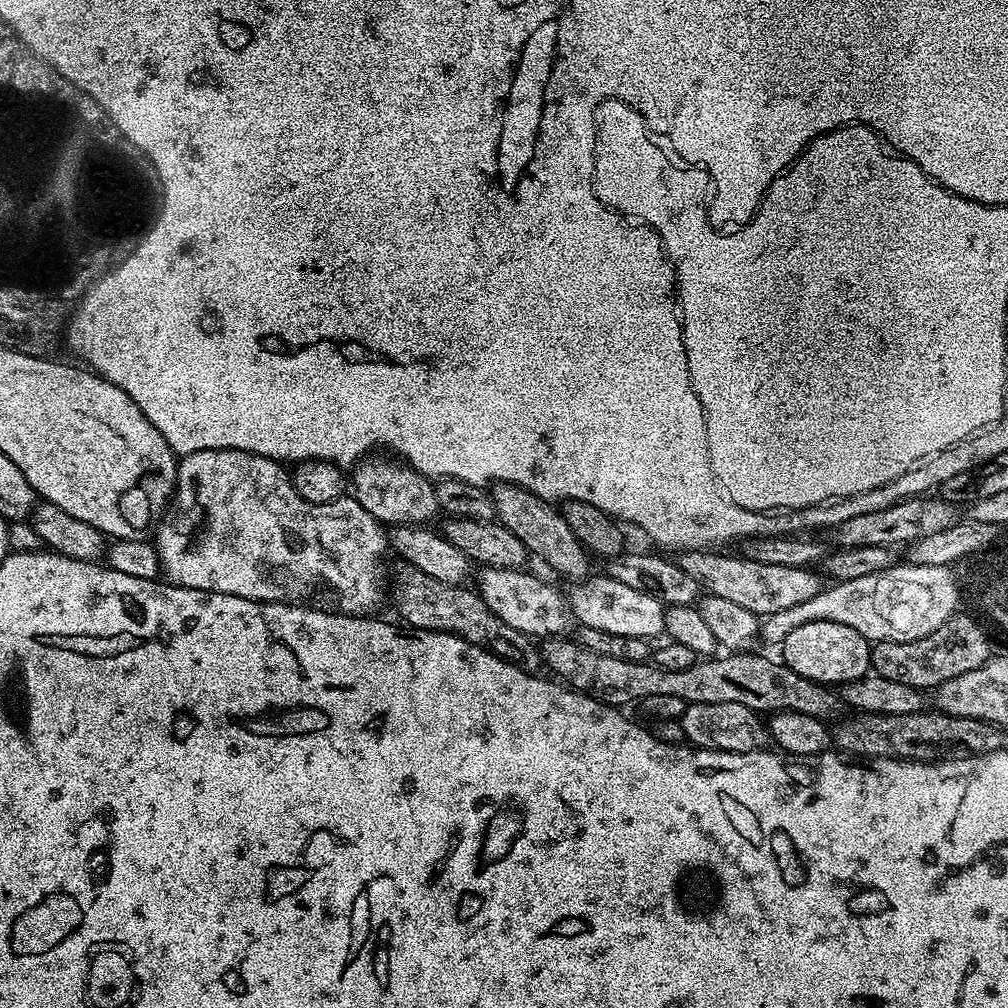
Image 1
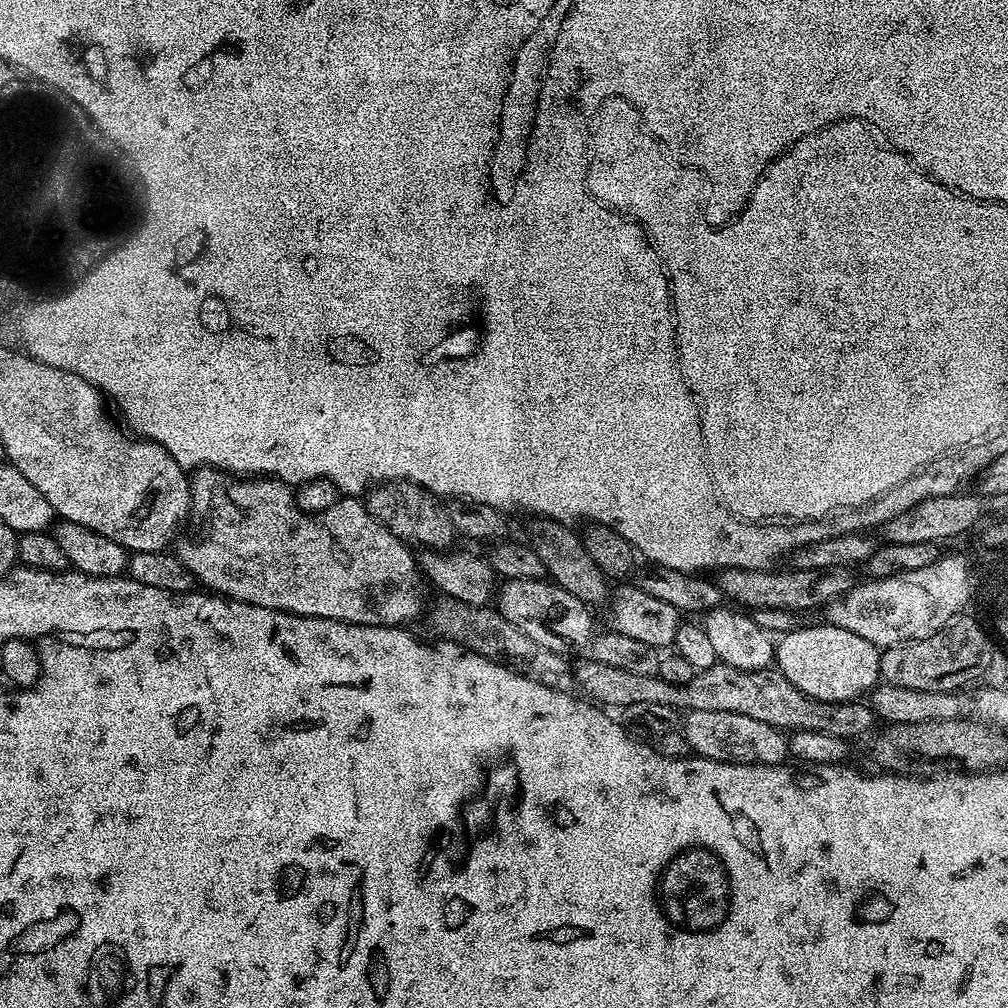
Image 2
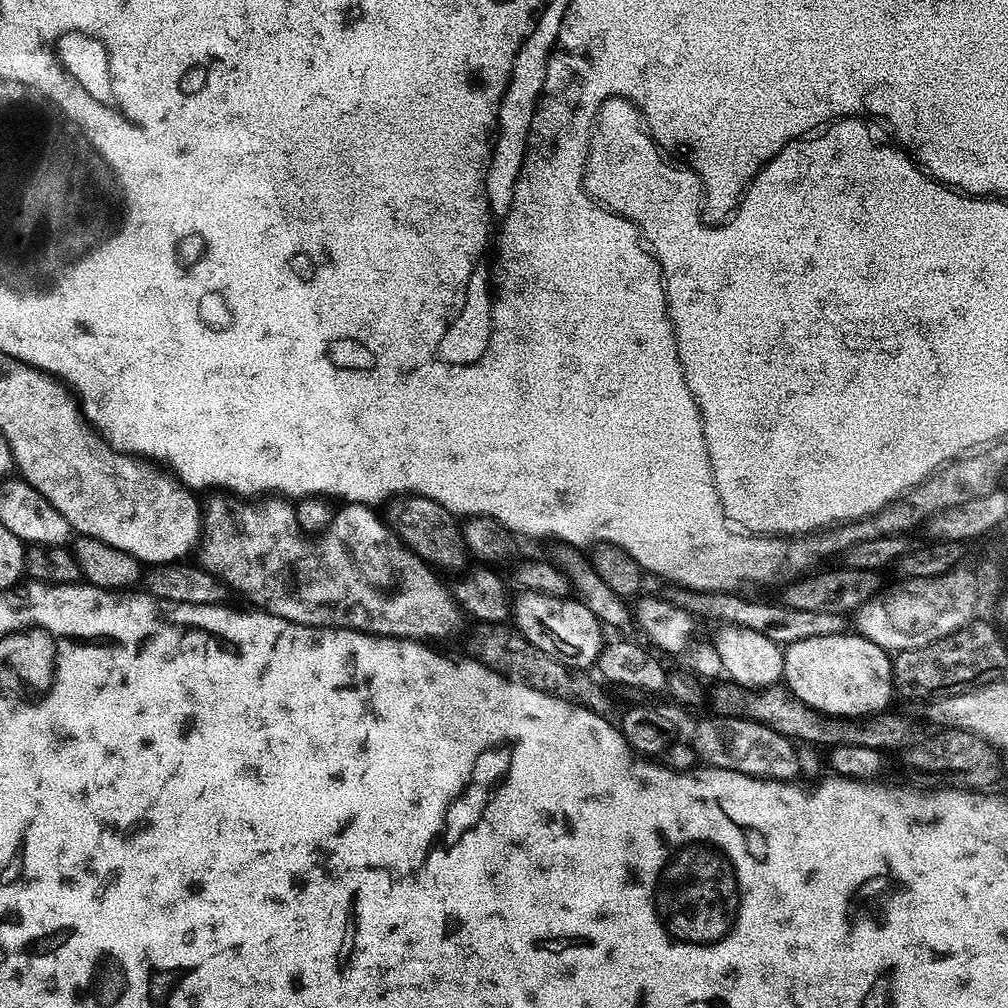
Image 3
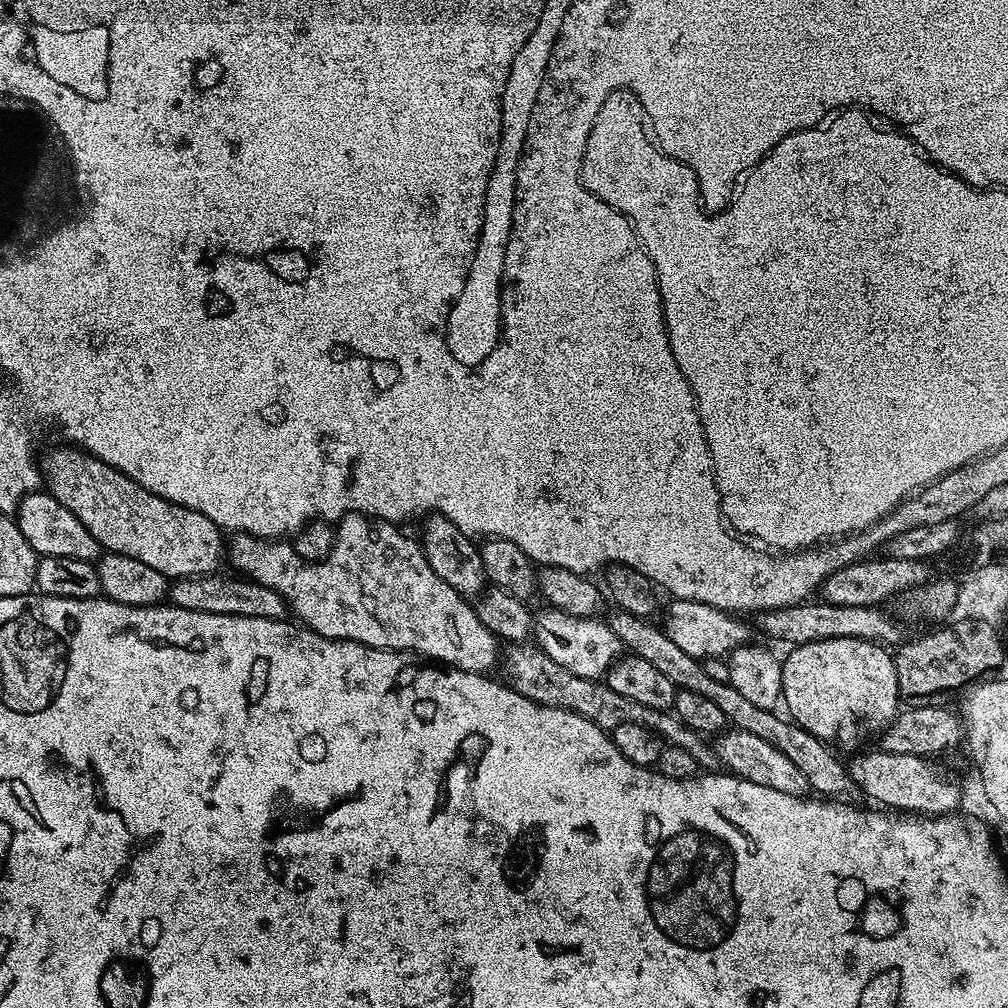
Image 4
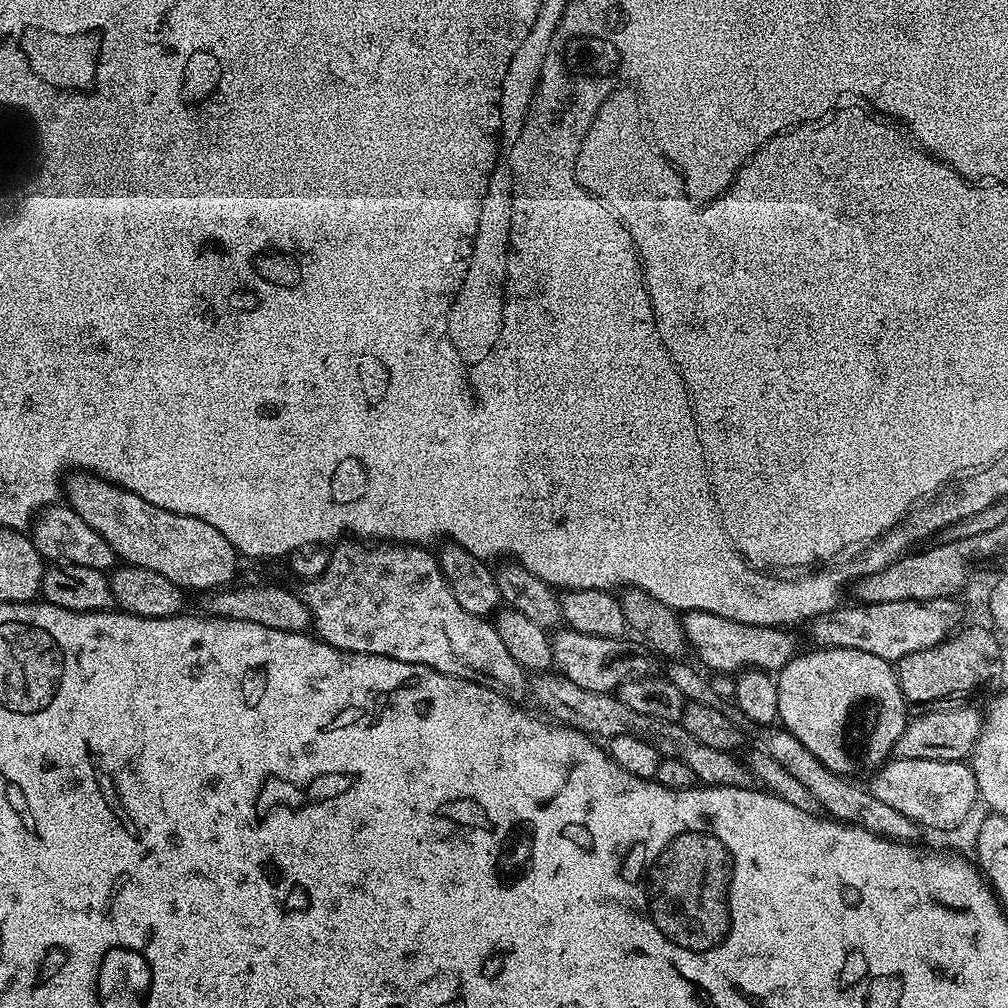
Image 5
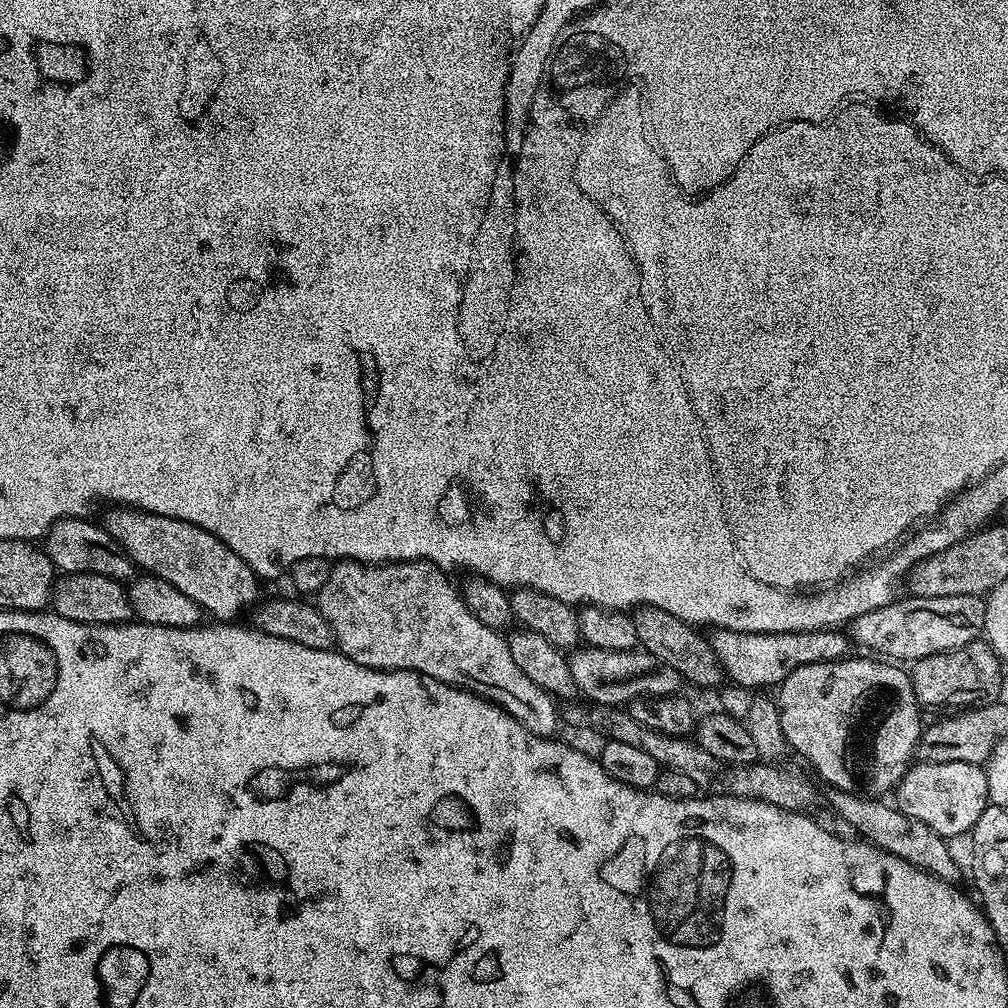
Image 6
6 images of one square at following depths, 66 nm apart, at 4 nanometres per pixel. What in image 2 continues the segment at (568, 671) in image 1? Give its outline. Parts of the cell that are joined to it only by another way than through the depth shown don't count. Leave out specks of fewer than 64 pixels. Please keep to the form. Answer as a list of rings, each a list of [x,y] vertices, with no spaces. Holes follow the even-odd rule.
[[[591,658],[585,664],[575,665],[574,680],[579,691],[597,705],[612,708],[628,708],[631,704],[661,704],[664,708],[684,708],[688,712],[698,710],[734,711],[770,726],[792,732],[821,732],[830,736],[853,738],[872,728],[874,713],[871,707],[860,702],[827,704],[810,698],[776,670],[744,672],[728,664],[717,662],[712,668],[697,671],[692,680],[684,684],[664,681],[660,675],[630,674],[621,668],[598,663]]]

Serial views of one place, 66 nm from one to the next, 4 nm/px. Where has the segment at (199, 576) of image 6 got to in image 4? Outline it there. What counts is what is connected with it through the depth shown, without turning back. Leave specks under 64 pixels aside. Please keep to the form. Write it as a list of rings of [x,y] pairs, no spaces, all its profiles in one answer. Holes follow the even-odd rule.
[[[75,446],[63,447],[54,449],[45,460],[43,457],[43,483],[46,491],[58,502],[62,502],[62,506],[66,506],[66,510],[70,510],[70,514],[74,514],[74,518],[86,526],[86,530],[90,530],[101,549],[146,562],[146,566],[154,566],[154,570],[169,578],[206,576],[219,569],[216,567],[220,564],[220,556],[222,560],[225,555],[226,544],[220,541],[222,532],[213,520],[200,512],[171,504],[166,498],[152,495],[117,468],[111,468],[106,462],[94,459]]]

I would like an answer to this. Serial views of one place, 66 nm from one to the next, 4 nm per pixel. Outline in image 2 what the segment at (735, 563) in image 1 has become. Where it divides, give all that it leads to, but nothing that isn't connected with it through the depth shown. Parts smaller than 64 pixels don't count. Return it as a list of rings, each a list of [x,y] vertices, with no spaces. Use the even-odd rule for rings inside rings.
[[[793,567],[792,572],[776,572],[777,570],[742,570],[741,568],[725,568],[719,573],[718,583],[729,601],[748,610],[758,608],[781,608],[787,612],[803,614],[811,608],[823,609],[838,599],[842,599],[854,585],[851,567],[826,569],[800,569]]]

